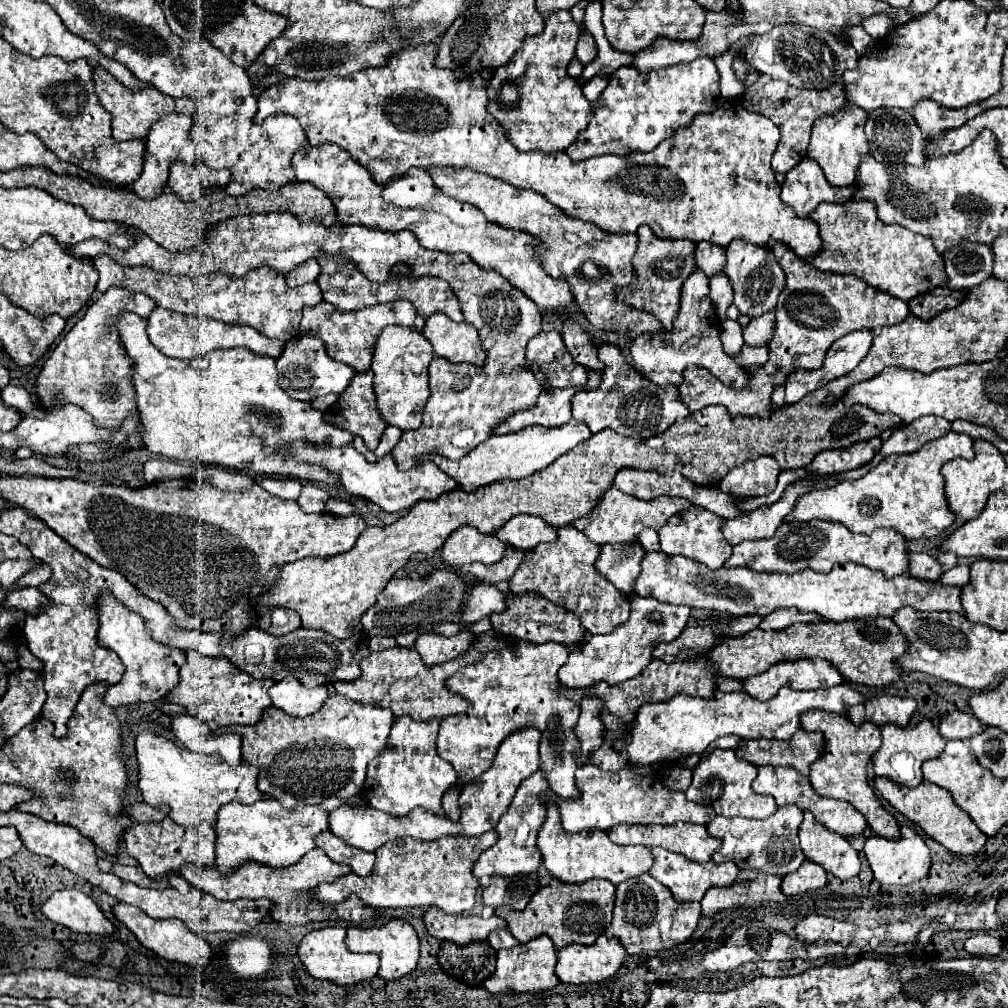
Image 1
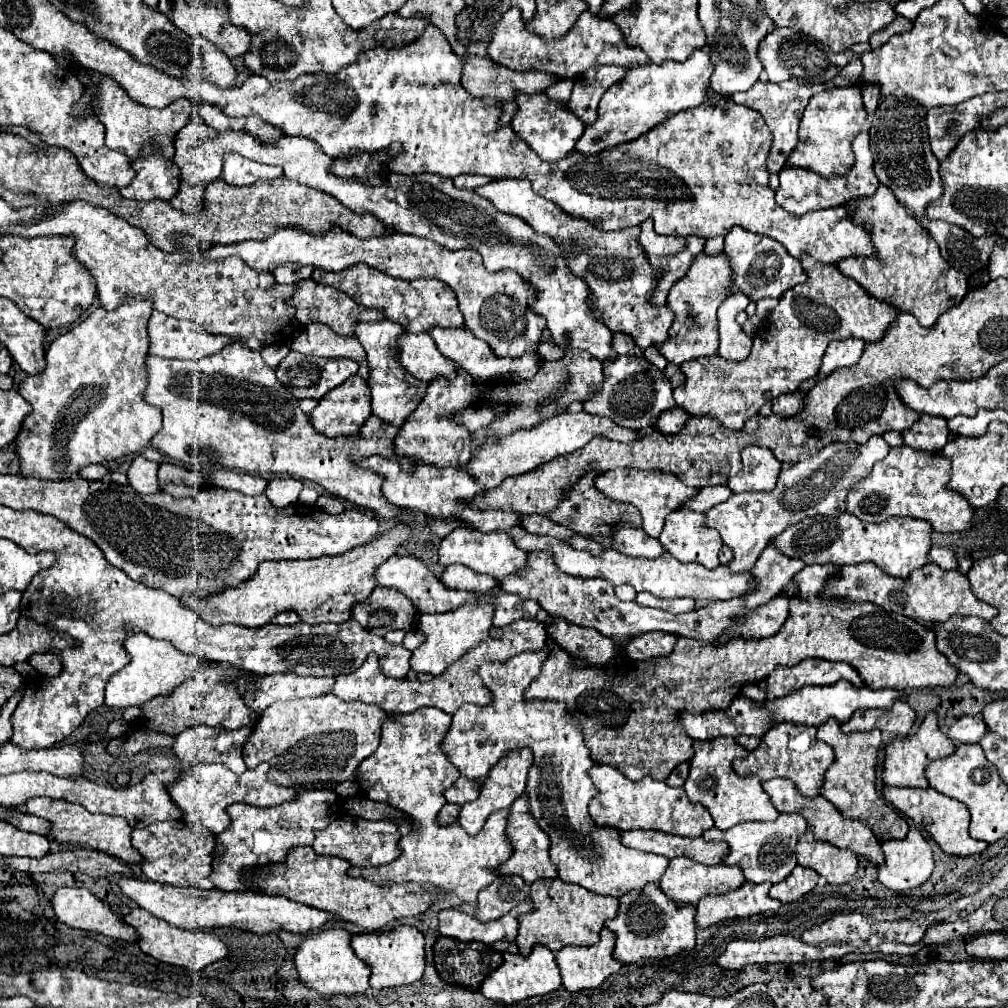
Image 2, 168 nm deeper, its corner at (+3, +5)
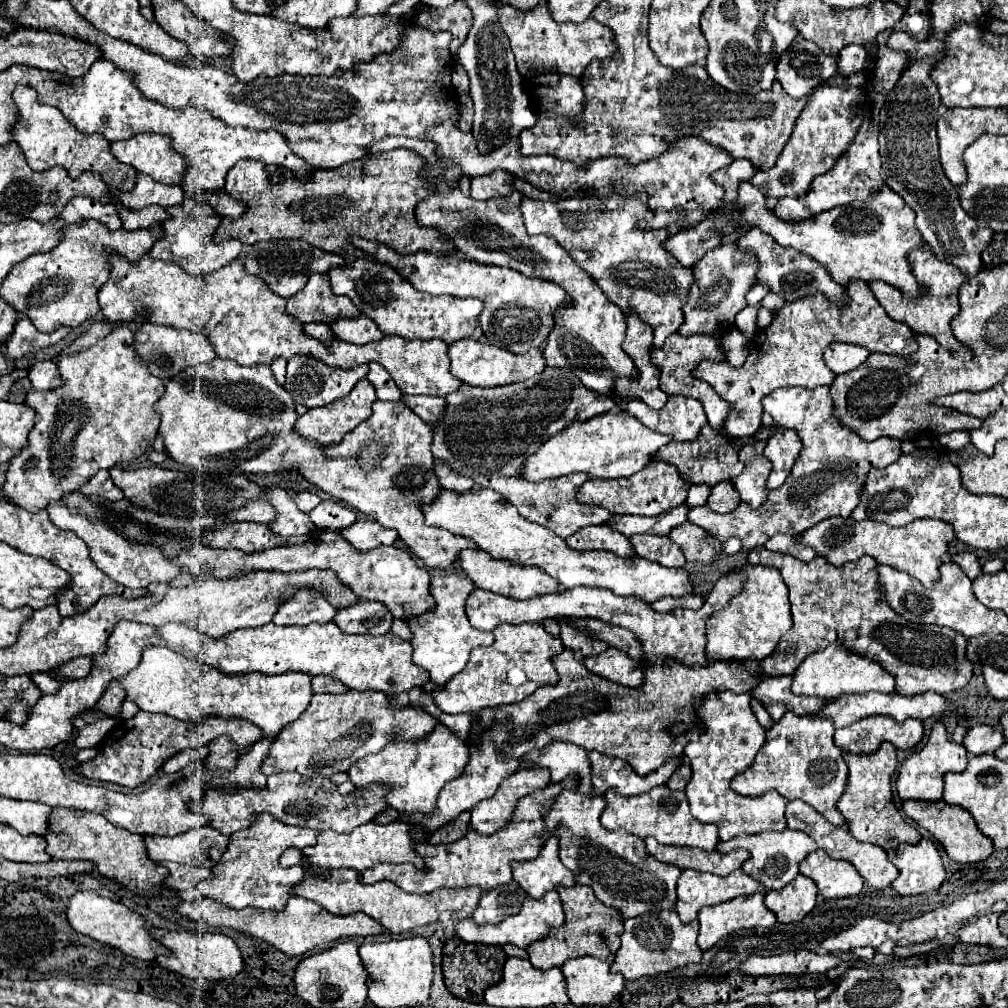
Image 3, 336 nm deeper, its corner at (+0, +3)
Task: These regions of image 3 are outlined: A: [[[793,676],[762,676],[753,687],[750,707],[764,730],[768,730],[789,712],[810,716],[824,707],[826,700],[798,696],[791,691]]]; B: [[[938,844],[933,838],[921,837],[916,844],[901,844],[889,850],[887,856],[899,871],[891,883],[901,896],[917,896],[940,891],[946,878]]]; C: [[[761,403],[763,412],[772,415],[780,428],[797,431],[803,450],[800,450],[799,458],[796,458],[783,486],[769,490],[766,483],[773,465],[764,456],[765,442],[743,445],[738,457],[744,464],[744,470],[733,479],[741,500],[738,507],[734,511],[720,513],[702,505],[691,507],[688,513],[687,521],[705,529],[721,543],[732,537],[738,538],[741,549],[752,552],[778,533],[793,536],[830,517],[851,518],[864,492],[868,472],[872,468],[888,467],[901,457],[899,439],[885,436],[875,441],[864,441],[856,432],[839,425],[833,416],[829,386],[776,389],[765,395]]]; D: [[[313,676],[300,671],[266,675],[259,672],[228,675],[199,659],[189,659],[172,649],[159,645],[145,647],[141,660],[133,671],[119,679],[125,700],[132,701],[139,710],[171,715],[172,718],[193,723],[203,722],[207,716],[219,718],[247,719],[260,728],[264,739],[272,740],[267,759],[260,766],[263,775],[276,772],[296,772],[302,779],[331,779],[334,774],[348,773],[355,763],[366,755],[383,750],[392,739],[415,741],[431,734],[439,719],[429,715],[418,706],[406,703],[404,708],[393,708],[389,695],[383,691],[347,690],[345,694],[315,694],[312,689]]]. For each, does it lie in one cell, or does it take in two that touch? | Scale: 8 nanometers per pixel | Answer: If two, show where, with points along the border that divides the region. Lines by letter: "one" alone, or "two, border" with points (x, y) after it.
A: two, border (751, 698), (754, 697), (759, 701), (768, 711), (770, 718), (774, 722)
B: one
C: two, border (770, 490), (765, 501), (754, 509), (747, 502), (741, 501)
D: two, border (315, 694), (305, 709), (296, 718), (288, 722), (275, 735), (273, 740)

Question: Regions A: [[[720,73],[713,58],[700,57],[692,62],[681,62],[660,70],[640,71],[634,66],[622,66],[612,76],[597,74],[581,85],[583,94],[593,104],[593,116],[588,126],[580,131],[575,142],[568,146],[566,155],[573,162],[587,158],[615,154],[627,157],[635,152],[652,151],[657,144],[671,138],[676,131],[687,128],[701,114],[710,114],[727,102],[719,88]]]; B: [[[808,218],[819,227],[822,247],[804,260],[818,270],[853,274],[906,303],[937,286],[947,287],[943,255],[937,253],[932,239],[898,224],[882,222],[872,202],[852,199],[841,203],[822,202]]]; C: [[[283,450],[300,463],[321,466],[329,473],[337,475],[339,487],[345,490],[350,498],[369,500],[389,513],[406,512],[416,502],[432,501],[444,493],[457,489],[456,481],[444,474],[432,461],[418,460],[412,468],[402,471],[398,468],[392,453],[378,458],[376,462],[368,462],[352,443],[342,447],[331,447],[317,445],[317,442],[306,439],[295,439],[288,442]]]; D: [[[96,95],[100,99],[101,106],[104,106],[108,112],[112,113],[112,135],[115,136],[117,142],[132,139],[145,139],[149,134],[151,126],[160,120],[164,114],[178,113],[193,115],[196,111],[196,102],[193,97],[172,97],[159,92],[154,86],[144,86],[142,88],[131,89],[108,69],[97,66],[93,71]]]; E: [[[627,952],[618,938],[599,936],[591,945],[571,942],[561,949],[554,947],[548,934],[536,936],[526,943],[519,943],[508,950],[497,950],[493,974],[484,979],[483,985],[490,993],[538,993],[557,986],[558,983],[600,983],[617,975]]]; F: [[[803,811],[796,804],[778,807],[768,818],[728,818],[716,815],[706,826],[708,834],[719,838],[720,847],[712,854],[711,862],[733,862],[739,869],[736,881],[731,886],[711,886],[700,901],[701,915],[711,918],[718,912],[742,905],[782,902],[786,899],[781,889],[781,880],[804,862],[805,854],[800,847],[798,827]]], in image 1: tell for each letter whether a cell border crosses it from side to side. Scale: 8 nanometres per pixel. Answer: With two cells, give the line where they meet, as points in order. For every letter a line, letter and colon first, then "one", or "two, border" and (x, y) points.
A: two, border (609, 77), (598, 100), (593, 104)
B: one
C: one
D: one
E: two, border (557, 949), (554, 972), (560, 981)
F: two, border (739, 869), (755, 868), (781, 877)

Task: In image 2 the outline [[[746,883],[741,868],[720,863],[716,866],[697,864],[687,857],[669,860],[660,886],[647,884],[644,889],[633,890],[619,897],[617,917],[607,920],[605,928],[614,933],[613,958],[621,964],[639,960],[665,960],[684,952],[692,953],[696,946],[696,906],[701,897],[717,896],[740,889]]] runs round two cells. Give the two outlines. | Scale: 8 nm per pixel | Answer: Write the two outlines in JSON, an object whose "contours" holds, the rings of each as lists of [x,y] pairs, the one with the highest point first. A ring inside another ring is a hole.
{"contours":[[[[677,857],[674,860],[669,860],[664,877],[661,877],[660,880],[660,889],[678,907],[687,904],[697,906],[701,897],[730,893],[740,889],[745,883],[746,880],[742,876],[741,868],[737,866],[725,865],[724,863],[716,866],[706,866],[688,860],[687,857]]],[[[647,884],[644,889],[633,890],[618,898],[617,917],[607,920],[605,928],[614,933],[613,958],[621,964],[637,963],[639,960],[665,960],[684,952],[692,953],[696,946],[696,906],[678,907],[662,893],[660,886]]]]}

